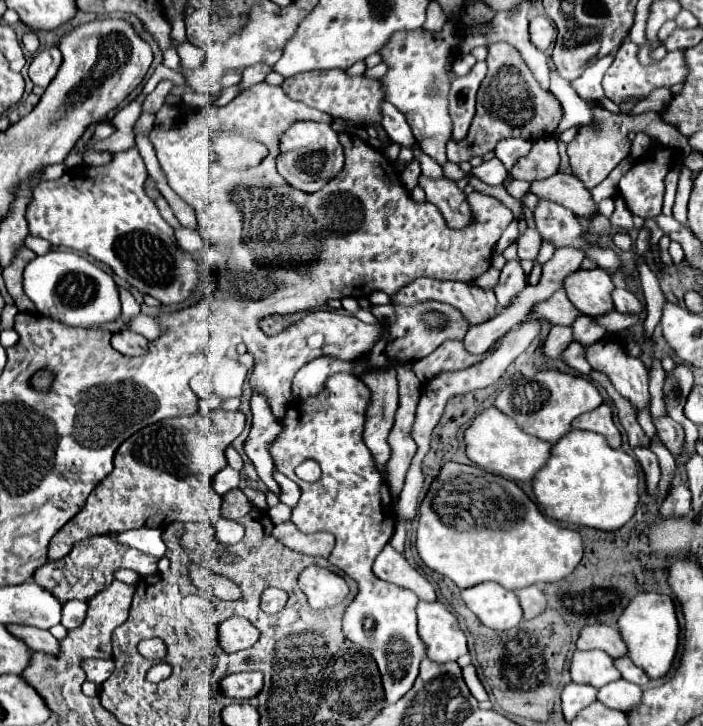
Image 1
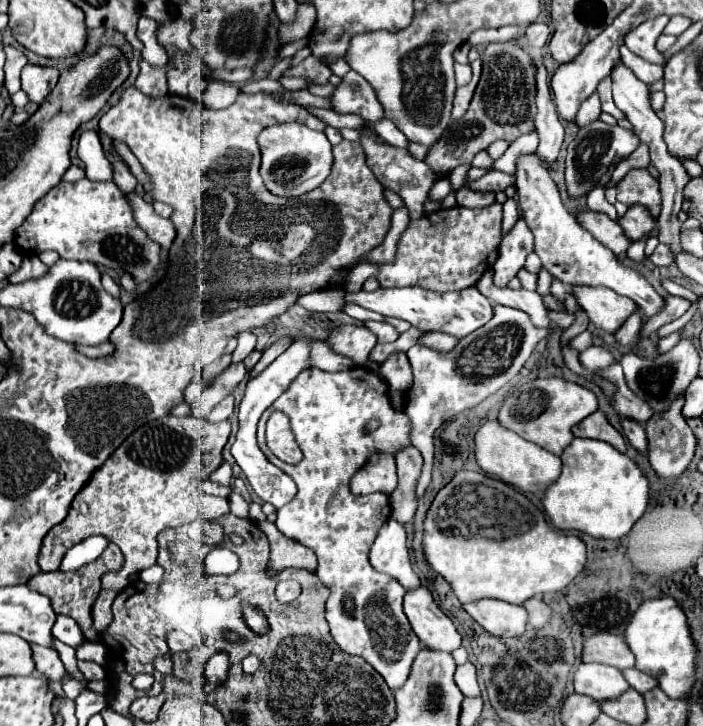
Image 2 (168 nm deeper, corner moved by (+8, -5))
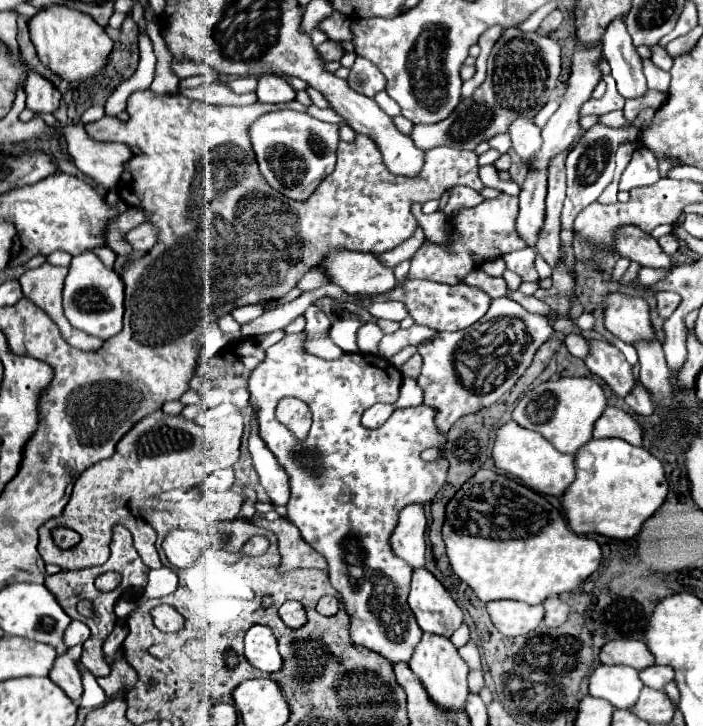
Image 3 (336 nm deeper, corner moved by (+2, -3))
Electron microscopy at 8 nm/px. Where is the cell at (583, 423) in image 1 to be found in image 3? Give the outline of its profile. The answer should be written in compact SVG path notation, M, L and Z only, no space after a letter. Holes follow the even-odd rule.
M609 406L603 412L603 416L597 420L595 430L593 430L593 438L621 438L629 444L641 446L643 430L631 414L627 414L621 408Z

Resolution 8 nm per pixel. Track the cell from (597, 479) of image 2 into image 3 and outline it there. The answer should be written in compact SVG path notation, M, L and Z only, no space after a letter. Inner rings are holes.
M605 438L605 440L591 440L575 455L575 482L563 496L563 510L565 518L573 532L577 534L601 534L607 538L617 540L631 540L639 534L643 522L655 514L655 510L667 498L667 476L661 462L649 454L643 446L627 444L621 438Z

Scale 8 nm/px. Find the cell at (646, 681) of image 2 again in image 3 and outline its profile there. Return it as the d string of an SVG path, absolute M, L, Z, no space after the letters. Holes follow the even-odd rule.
M653 664L653 666L645 668L645 670L641 670L639 676L641 676L641 680L643 680L645 686L661 690L665 684L669 684L673 680L673 668L671 666Z

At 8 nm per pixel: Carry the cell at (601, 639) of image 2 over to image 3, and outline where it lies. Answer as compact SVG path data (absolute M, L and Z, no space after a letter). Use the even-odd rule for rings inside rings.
M621 638L621 640L611 640L601 648L599 660L603 664L627 664L637 670L643 670L651 664L655 664L655 656L647 648L643 640L631 640L631 638Z

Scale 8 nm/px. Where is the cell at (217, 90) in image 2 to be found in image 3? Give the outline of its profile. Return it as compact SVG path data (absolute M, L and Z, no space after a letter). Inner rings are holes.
M243 76L243 78L233 78L231 82L229 82L229 88L235 92L235 94L245 94L245 92L255 92L255 88L257 88L257 78L247 78L247 76Z

